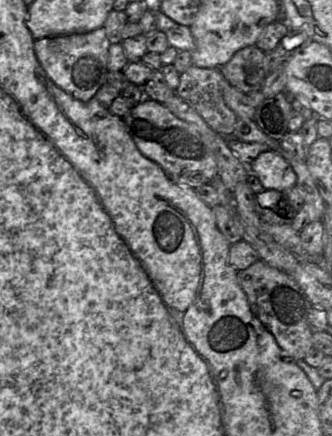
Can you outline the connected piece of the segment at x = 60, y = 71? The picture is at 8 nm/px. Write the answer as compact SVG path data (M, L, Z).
M102 26L90 32L34 40L34 51L46 75L56 86L80 101L89 101L105 83L110 44Z

